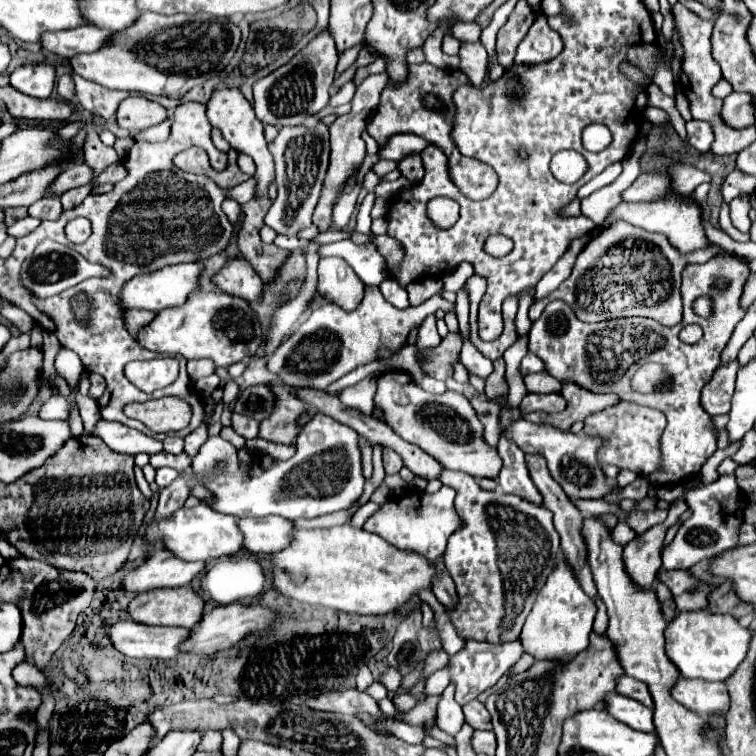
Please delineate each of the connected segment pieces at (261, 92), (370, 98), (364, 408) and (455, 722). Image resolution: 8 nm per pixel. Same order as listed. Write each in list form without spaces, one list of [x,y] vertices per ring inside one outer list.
[[[326,32],[318,34],[298,56],[294,56],[286,66],[274,70],[266,78],[254,84],[254,112],[264,124],[274,126],[298,126],[304,118],[318,114],[330,98],[330,86],[334,82],[334,72],[338,64],[338,52],[332,36]]]
[[[378,74],[378,76],[368,76],[358,88],[356,88],[356,94],[352,98],[352,110],[344,116],[338,116],[332,126],[330,126],[330,144],[332,144],[332,152],[330,152],[330,168],[326,172],[326,180],[324,180],[324,190],[322,190],[322,196],[318,200],[318,206],[314,210],[314,224],[320,228],[320,232],[326,232],[332,224],[332,206],[336,202],[336,188],[340,188],[340,180],[344,180],[344,176],[348,176],[348,172],[352,172],[352,168],[360,168],[364,156],[366,156],[366,146],[364,146],[364,140],[362,140],[362,132],[366,130],[366,124],[368,120],[372,118],[374,110],[378,108],[378,102],[380,102],[380,94],[382,90],[386,88],[386,82],[388,82],[388,76],[386,74]]]
[[[368,376],[364,378],[362,382],[358,382],[356,386],[352,388],[346,388],[342,394],[340,394],[340,402],[350,408],[350,410],[358,410],[362,412],[364,416],[372,416],[372,410],[374,410],[374,404],[372,404],[372,396],[376,392],[376,376]]]
[[[450,683],[444,690],[444,694],[440,696],[438,714],[436,714],[436,726],[450,736],[454,736],[464,724],[464,714],[460,710],[460,704],[454,700],[455,688],[455,684]]]

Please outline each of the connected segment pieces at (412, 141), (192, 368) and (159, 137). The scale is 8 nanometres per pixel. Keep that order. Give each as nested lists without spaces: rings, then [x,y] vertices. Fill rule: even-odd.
[[[400,134],[400,136],[392,136],[392,140],[388,140],[388,148],[384,148],[384,152],[378,152],[380,158],[388,158],[388,160],[402,160],[404,156],[410,154],[420,154],[424,148],[428,146],[428,140],[414,136],[414,134]]]
[[[190,360],[188,362],[188,376],[192,380],[198,380],[202,376],[210,376],[214,372],[214,364],[210,360]]]
[[[172,116],[162,124],[156,124],[152,128],[146,128],[146,130],[138,132],[134,138],[136,140],[146,140],[146,142],[164,142],[170,136],[170,124],[172,124]]]

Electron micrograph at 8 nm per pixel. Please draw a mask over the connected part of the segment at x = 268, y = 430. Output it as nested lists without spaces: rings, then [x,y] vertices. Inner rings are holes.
[[[274,400],[274,410],[260,424],[260,436],[270,442],[292,444],[298,436],[296,418],[306,410],[302,400]]]

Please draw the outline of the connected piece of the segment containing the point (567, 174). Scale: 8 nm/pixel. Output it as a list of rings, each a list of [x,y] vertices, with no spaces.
[[[564,150],[552,158],[552,174],[556,180],[564,184],[578,182],[586,174],[586,170],[588,170],[588,162],[580,152]]]

